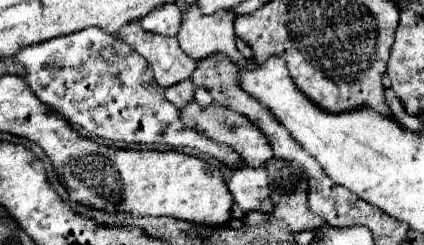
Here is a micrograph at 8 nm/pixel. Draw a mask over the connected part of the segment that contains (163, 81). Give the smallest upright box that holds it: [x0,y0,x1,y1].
[117,23,197,87]

